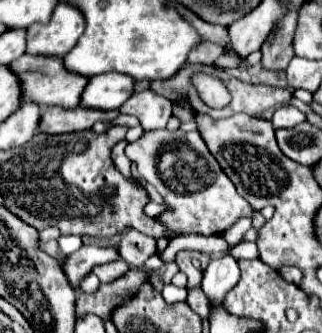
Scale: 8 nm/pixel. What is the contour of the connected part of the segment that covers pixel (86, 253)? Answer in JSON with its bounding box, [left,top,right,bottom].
[63,247,119,289]

